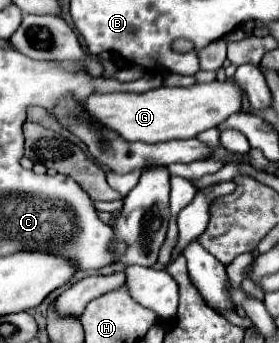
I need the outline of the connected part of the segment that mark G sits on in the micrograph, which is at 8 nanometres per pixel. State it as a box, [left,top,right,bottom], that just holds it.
[85,81,245,143]

